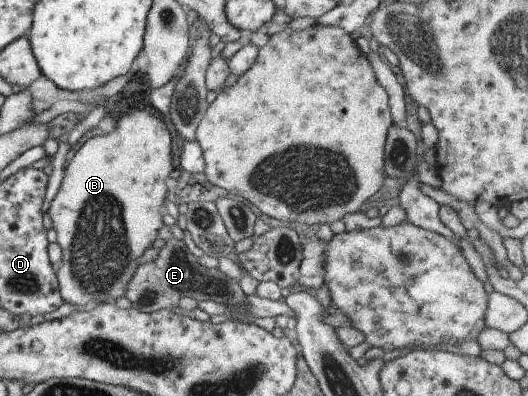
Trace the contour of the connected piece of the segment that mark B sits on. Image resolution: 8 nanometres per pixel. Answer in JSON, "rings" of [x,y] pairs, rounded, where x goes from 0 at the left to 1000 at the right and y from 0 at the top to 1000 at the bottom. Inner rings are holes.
{"rings":[[[246,270],[214,308],[210,333],[159,356],[119,429],[114,470],[89,535],[106,588],[104,611],[116,629],[114,659],[104,667],[110,740],[117,765],[144,775],[140,788],[146,788],[159,785],[170,763],[186,760],[188,773],[235,750],[239,720],[265,669],[261,649],[288,624],[286,614],[297,601],[297,583],[309,568],[313,452],[326,432],[322,341],[295,290],[275,273]]]}

